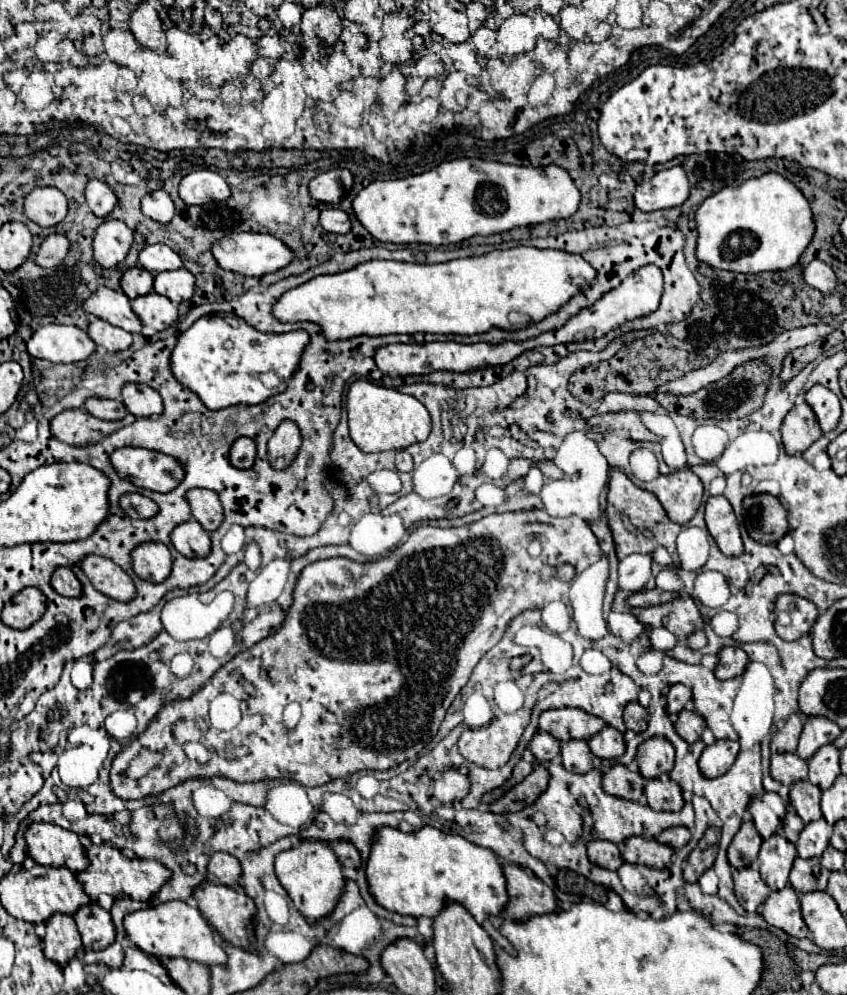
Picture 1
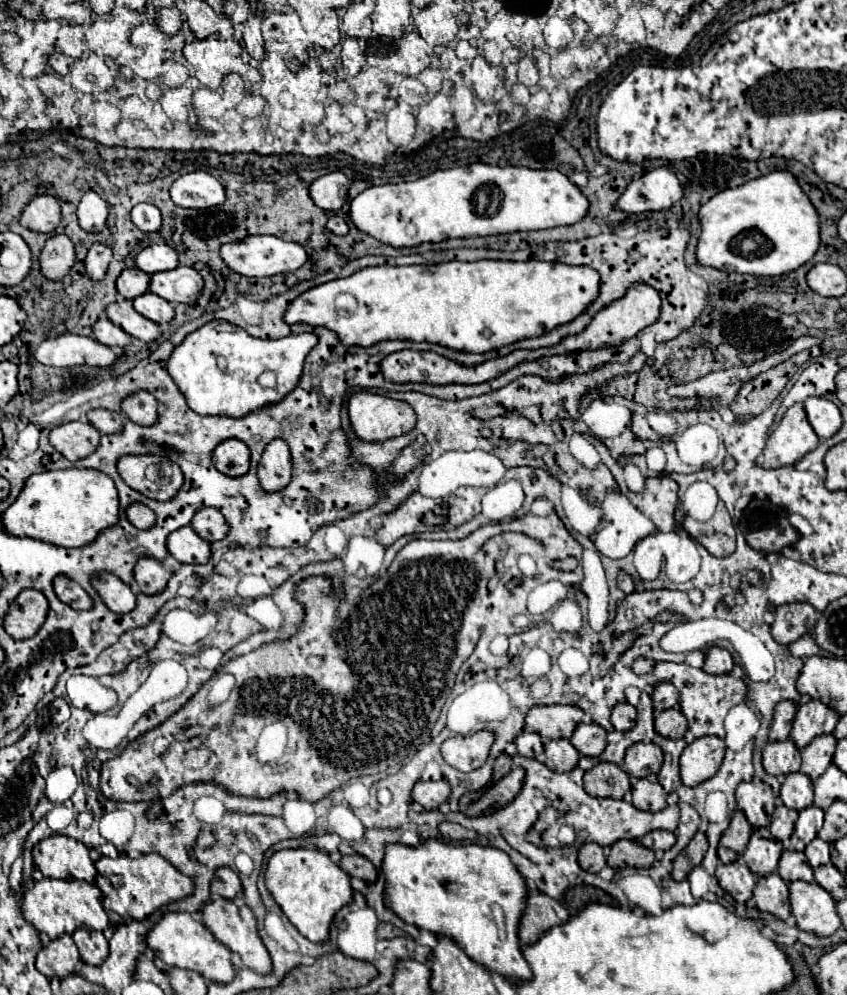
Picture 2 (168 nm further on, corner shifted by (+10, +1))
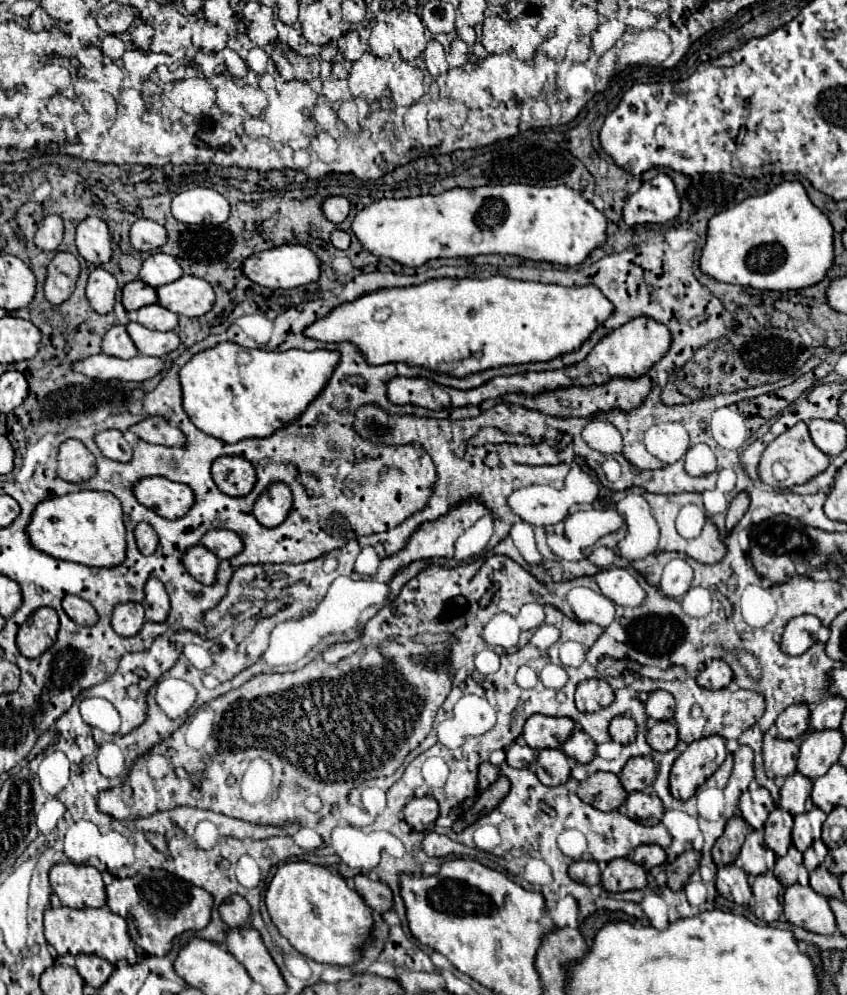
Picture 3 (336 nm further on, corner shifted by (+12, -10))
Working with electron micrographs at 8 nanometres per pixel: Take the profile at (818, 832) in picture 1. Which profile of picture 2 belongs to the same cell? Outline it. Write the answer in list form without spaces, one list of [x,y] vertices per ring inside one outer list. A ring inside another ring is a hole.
[[[808,806],[804,810],[800,810],[800,816],[796,820],[794,832],[788,838],[788,842],[784,842],[784,848],[788,850],[804,850],[822,828],[824,822],[824,811],[816,806]]]

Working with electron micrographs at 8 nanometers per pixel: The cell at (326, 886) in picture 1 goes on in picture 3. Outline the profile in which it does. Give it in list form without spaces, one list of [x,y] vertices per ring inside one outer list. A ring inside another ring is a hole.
[[[306,861],[284,863],[272,877],[264,901],[272,923],[298,953],[332,965],[352,965],[358,961],[356,947],[366,941],[372,915],[364,899],[338,873]]]

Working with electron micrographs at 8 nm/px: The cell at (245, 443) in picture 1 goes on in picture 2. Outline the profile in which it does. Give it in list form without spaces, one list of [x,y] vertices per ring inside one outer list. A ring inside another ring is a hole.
[[[234,438],[224,440],[214,448],[212,462],[226,476],[232,476],[232,478],[244,476],[250,470],[248,446],[242,440],[234,440]]]

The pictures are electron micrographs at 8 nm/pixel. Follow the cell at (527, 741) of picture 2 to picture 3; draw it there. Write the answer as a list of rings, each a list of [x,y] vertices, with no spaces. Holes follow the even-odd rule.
[[[514,741],[508,749],[506,749],[506,763],[510,767],[530,767],[536,759],[536,751],[530,749],[526,743],[522,741]]]

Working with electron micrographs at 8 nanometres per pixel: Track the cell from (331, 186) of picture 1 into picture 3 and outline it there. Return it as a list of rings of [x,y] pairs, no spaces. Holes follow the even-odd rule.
[[[330,195],[322,201],[322,213],[332,223],[342,223],[348,217],[348,211],[350,211],[350,203],[342,195]]]

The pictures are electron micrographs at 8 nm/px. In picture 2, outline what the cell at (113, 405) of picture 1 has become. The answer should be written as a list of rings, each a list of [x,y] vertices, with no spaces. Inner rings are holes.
[[[102,408],[90,410],[88,412],[88,420],[100,434],[118,434],[124,428],[122,414],[110,412],[110,410],[102,410]]]

